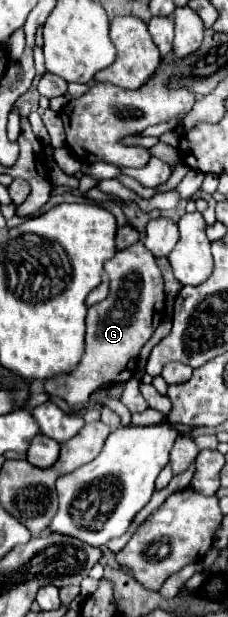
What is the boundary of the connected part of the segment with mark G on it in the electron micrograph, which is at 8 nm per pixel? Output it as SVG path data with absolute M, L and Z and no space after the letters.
M136 242L134 246L116 252L114 258L106 262L104 270L110 276L110 294L102 302L88 308L82 362L70 374L62 374L62 378L50 378L50 382L44 382L48 394L64 398L70 406L86 402L88 396L100 388L110 388L130 380L142 346L164 320L166 302L162 274L144 242Z

